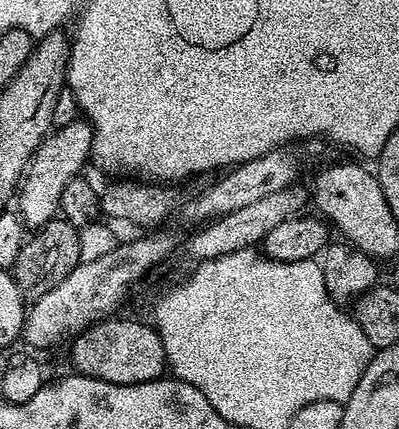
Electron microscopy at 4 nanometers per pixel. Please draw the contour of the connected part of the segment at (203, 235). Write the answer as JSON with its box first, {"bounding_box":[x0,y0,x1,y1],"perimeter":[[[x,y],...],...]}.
{"bounding_box":[189,186,311,261],"perimeter":[[[290,186],[283,190],[275,190],[275,194],[267,194],[267,198],[259,198],[259,202],[251,202],[251,206],[243,206],[243,210],[235,210],[231,214],[223,214],[218,220],[210,220],[200,227],[195,236],[189,240],[189,252],[194,256],[194,261],[215,260],[223,254],[238,252],[243,248],[253,248],[264,241],[265,236],[279,222],[287,222],[287,218],[298,215],[301,208],[311,200],[308,187],[297,188]]]}

